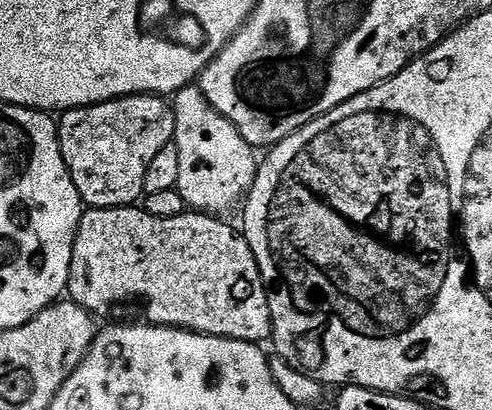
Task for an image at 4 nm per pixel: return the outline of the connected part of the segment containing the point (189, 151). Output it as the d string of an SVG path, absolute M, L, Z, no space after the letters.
M200 85L185 86L178 90L172 95L171 105L175 116L175 136L172 145L179 148L177 191L179 196L183 196L186 207L193 212L214 216L224 215L224 210L229 210L232 206L240 207L257 175L258 151L251 144L247 144L247 140L243 140L239 128L235 128L235 124L227 120L227 116L223 116L209 103L207 96L203 96Z

